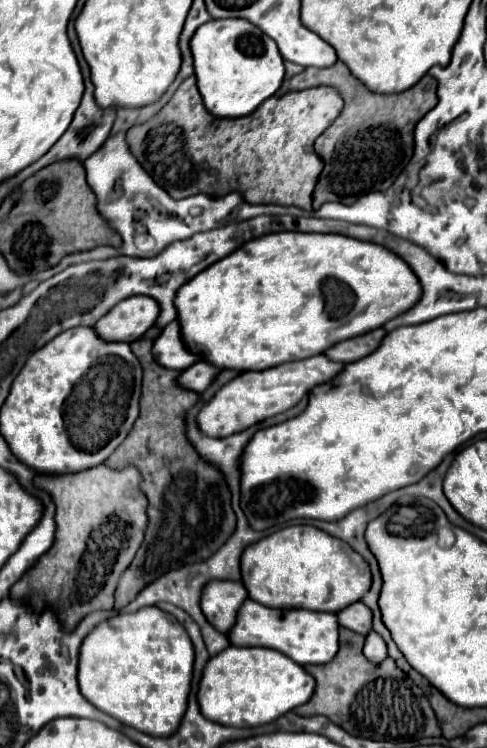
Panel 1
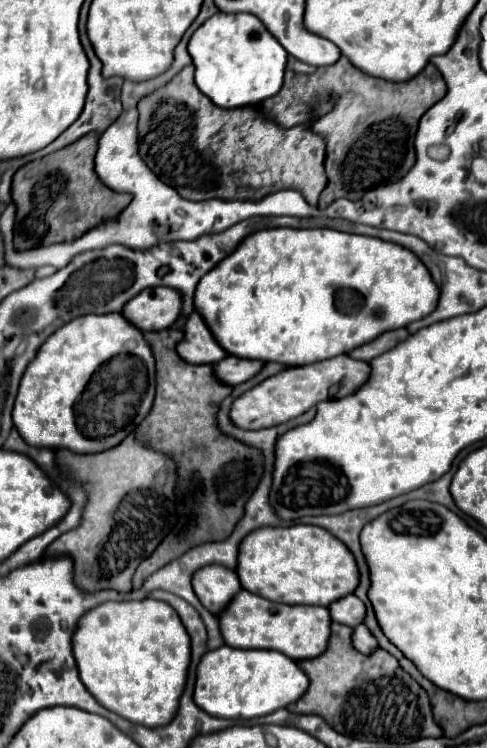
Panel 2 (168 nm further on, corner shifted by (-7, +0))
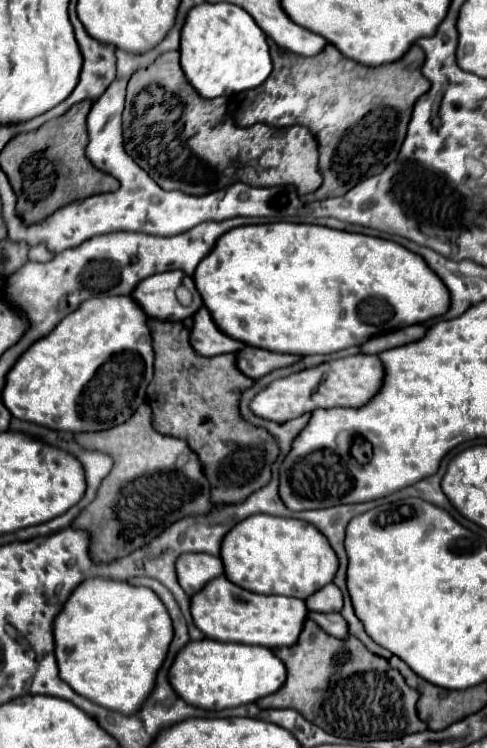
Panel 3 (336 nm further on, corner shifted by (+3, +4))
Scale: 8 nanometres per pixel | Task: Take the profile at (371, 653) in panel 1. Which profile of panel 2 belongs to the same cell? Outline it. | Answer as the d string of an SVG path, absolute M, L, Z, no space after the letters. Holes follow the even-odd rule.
M358 624L352 630L352 646L362 654L370 654L378 646L378 642L374 642L374 636L370 636L370 630L364 624Z

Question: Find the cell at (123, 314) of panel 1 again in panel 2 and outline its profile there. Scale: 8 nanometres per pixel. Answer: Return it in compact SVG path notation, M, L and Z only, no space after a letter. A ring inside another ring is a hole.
M146 288L124 308L124 316L142 332L170 328L180 314L182 294L174 288Z

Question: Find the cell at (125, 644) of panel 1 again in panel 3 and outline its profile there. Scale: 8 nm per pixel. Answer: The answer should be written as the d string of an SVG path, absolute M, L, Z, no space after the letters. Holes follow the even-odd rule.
M102 578L84 580L54 620L60 678L80 696L126 716L140 712L152 694L172 638L168 610L152 590Z

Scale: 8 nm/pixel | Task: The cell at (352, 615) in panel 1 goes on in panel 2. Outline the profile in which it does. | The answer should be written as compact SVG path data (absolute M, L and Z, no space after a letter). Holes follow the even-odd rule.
M348 594L348 596L332 602L328 606L328 610L330 610L330 618L334 622L346 624L350 628L354 628L354 624L362 624L364 614L366 614L364 602L360 598L356 598L354 594Z

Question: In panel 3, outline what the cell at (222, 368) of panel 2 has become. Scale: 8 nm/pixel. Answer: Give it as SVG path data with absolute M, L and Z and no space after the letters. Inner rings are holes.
M246 346L236 354L236 368L240 372L244 372L244 376L248 376L248 378L260 378L260 376L264 376L264 374L268 374L268 372L272 372L276 368L292 364L298 358L300 356L276 354L276 352Z

